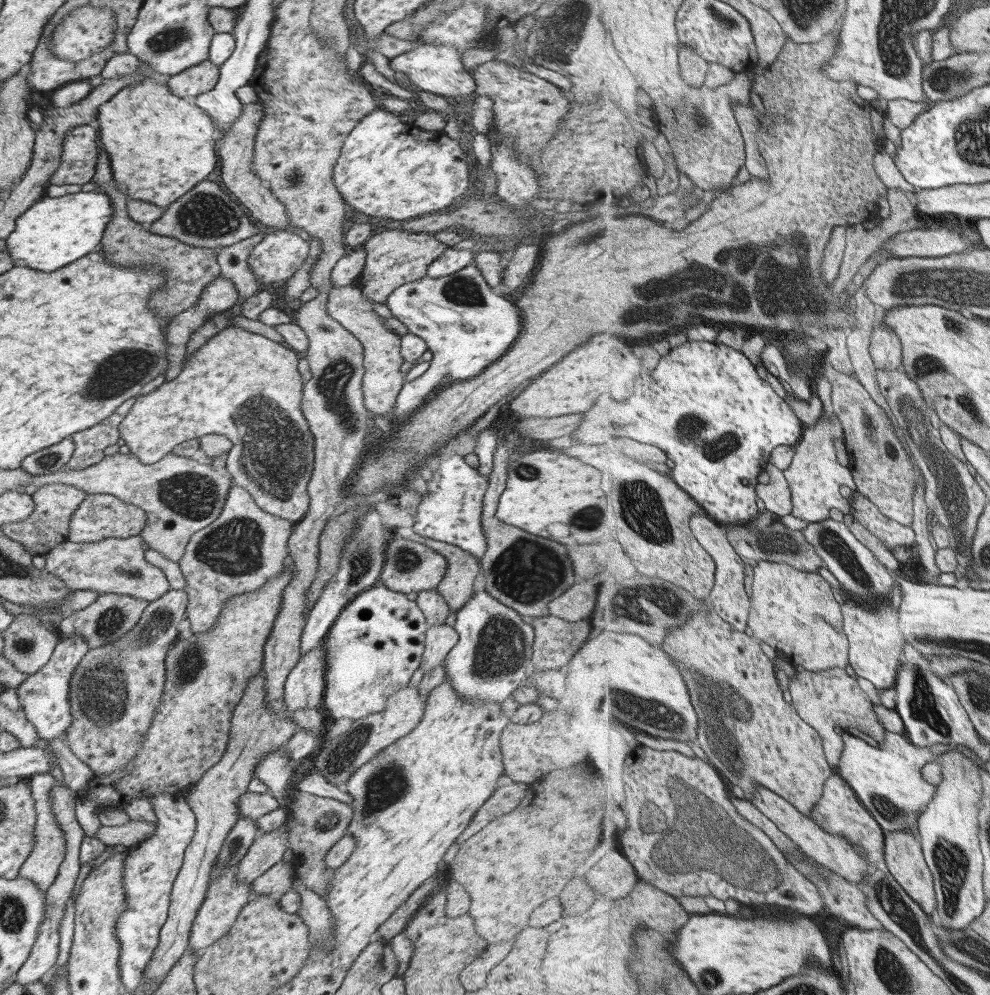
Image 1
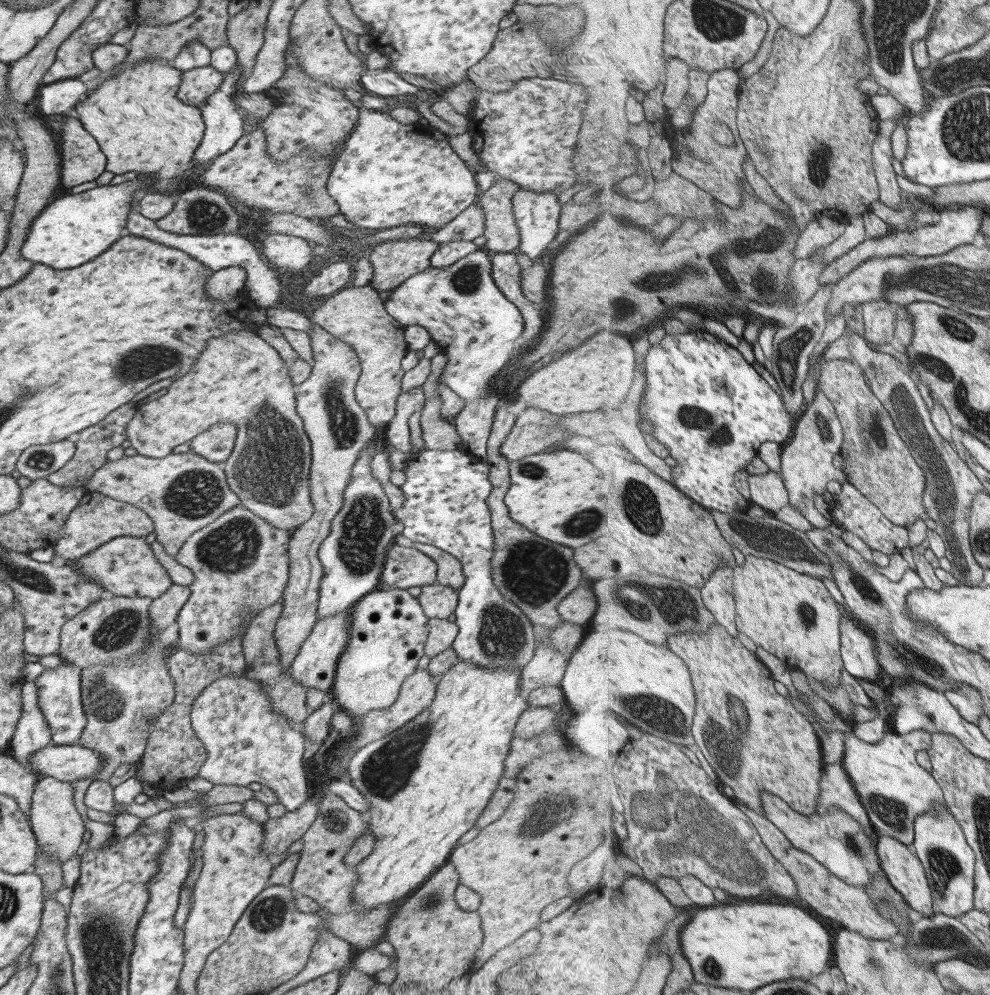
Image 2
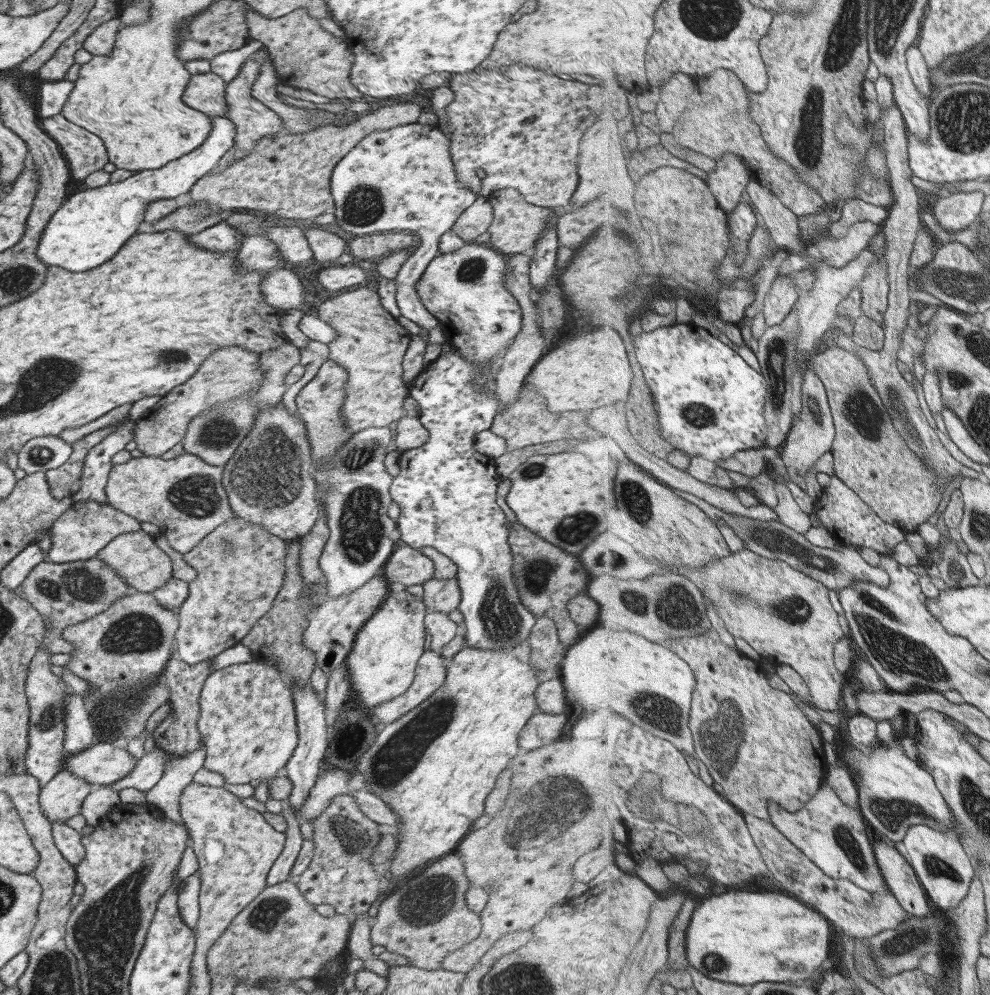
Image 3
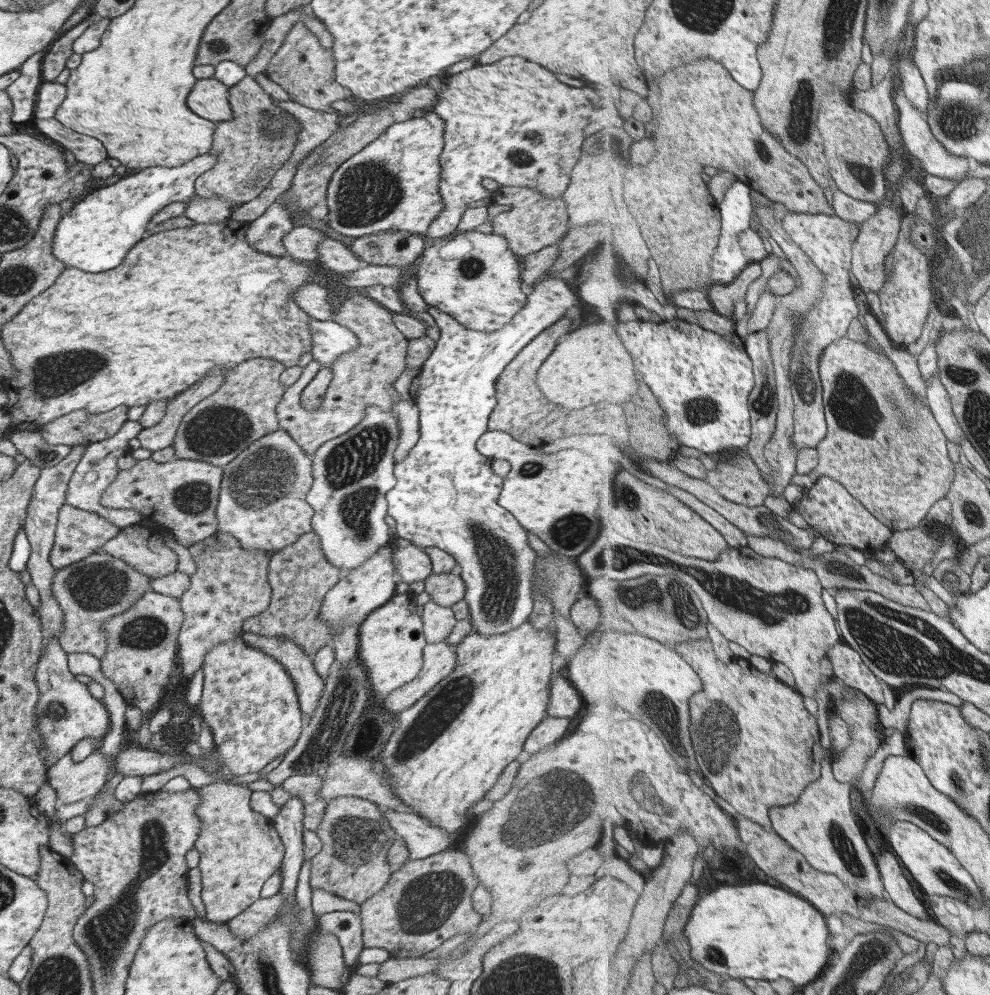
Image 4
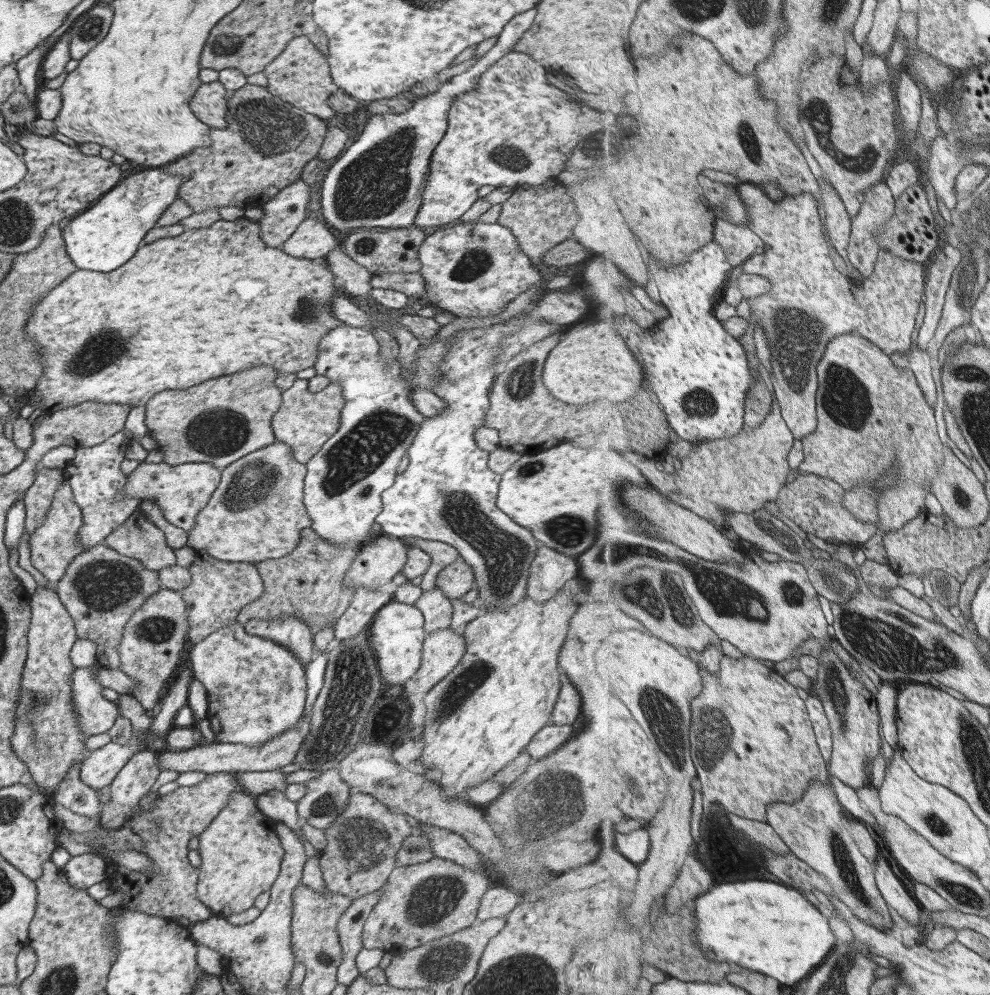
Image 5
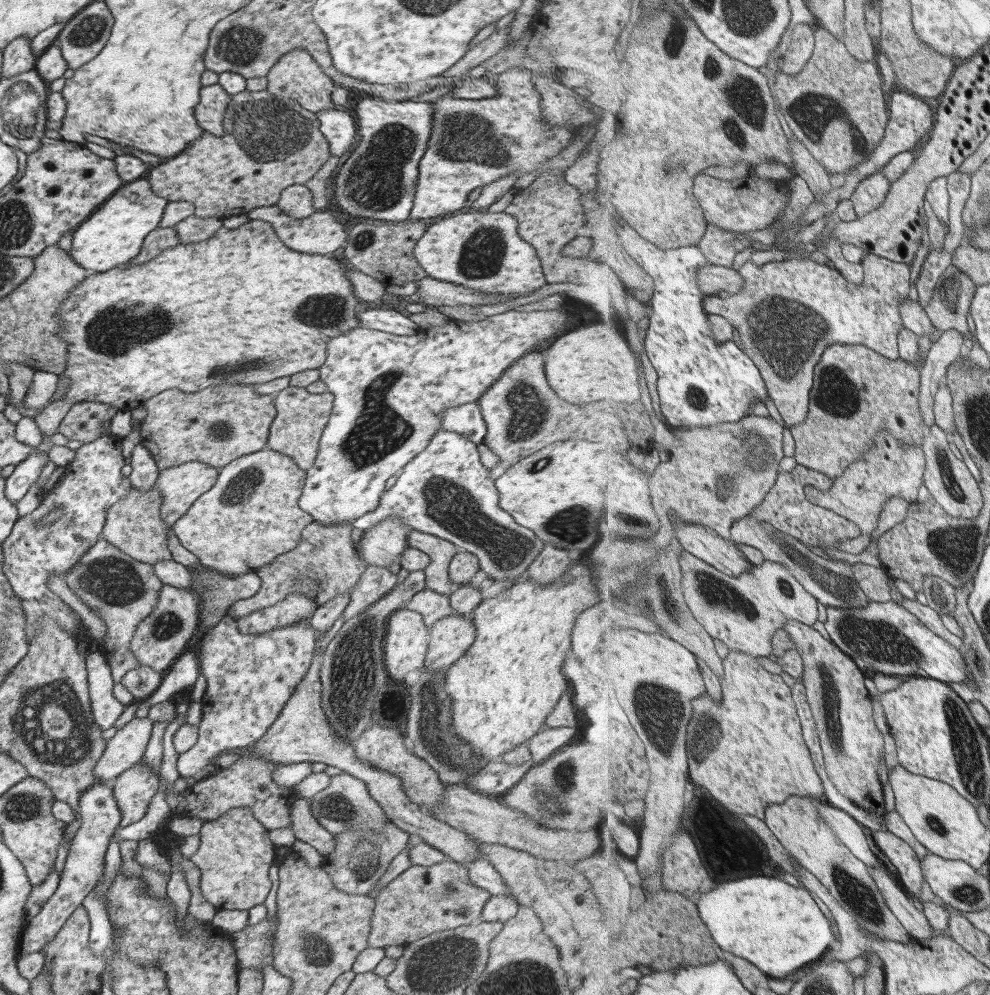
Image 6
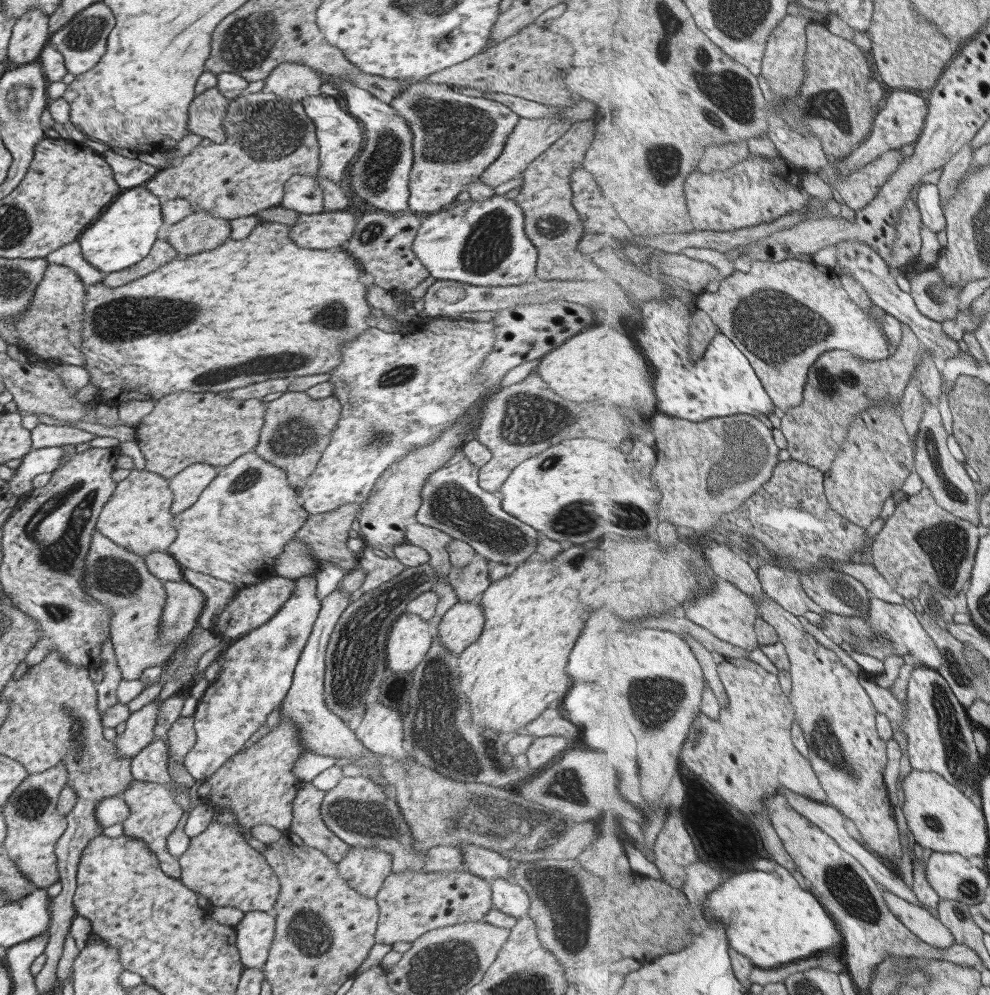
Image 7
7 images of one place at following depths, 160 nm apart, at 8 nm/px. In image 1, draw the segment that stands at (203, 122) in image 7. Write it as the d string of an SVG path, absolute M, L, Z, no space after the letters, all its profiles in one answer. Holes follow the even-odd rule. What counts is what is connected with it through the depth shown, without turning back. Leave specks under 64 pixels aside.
M207 58L197 64L185 67L181 72L165 78L171 95L183 98L197 97L214 87L218 79L218 67Z

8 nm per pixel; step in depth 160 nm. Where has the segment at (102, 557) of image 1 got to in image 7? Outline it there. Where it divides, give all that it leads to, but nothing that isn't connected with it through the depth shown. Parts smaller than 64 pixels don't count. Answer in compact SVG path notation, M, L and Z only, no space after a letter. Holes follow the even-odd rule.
M132 469L125 479L116 483L98 514L94 530L140 557L150 552L167 553L176 535L172 527L171 503L172 492L166 478L145 470Z

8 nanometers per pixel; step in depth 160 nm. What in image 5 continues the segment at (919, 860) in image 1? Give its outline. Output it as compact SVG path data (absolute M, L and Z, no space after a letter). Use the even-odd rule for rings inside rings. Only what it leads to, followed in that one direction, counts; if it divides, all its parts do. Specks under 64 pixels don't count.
M880 856L876 864L876 878L886 903L891 906L909 925L921 927L920 904L915 902L911 892L903 886L899 876L893 872L891 864Z

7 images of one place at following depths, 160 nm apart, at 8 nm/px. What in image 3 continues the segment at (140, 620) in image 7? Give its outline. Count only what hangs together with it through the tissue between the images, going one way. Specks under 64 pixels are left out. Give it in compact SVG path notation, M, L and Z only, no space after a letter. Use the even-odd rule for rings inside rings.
M96 556L87 560L66 563L52 563L47 561L40 562L33 566L28 572L27 578L20 583L23 598L40 614L42 620L48 622L48 629L45 630L44 622L44 636L40 640L39 647L46 648L50 654L68 654L73 650L65 638L62 638L62 630L69 625L77 624L86 618L94 617L99 612L104 611L113 601L118 598L133 594L136 592L130 586L123 583L123 579L119 575L115 575L115 571L111 570L104 562L101 562Z

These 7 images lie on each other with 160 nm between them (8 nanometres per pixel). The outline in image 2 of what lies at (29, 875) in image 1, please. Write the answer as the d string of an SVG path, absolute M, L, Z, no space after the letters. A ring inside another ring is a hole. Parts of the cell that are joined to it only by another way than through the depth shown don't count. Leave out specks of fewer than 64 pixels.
M43 777L35 783L28 824L36 841L37 856L51 855L63 865L76 852L85 832L84 824L73 805L72 783L59 781L52 777Z

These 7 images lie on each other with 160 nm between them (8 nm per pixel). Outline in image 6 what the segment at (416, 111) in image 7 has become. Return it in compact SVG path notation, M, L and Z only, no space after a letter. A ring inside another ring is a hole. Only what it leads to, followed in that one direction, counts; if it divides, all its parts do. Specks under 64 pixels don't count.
M515 67L496 74L493 80L497 96L479 100L455 99L450 96L441 97L429 103L434 108L432 114L431 134L423 156L418 162L418 179L408 220L438 218L451 215L451 212L467 206L467 195L477 186L485 186L495 179L517 172L527 174L535 166L542 165L554 154L563 150L575 135L576 128L555 128L549 130L540 117L540 95L536 90L536 82L527 69Z

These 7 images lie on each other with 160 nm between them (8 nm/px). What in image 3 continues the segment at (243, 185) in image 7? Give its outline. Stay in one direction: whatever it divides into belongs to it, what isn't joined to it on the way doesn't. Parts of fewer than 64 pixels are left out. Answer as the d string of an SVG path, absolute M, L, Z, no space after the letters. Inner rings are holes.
M254 54L249 55L241 65L238 75L226 83L224 88L224 98L225 103L227 103L225 116L229 117L236 126L236 135L233 146L221 156L221 160L219 160L216 168L211 171L221 172L229 164L241 159L243 155L247 154L255 146L257 140L262 136L283 132L281 119L278 117L278 114L275 114L261 102L251 97L251 85L258 72L259 64L255 62Z

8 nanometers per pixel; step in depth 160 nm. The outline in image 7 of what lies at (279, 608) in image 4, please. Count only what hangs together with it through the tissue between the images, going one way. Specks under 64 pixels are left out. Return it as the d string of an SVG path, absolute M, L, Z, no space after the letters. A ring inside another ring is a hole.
M350 502L328 513L310 514L305 519L301 528L294 534L294 538L297 538L298 542L303 543L308 549L308 552L310 552L312 561L315 562L313 572L319 567L319 562L332 562L345 572L345 575L358 566L356 554L347 549L345 541L353 520L358 518L360 508L361 506L359 504Z

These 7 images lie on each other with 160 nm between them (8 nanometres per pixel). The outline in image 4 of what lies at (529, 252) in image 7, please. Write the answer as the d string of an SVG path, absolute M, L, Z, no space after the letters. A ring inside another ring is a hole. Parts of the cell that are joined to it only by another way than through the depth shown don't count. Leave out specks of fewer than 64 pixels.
M469 230L438 240L434 246L425 247L415 270L417 292L429 307L441 311L459 322L461 327L483 333L495 333L523 308L526 296L521 293L520 261L508 247L501 234L483 234Z

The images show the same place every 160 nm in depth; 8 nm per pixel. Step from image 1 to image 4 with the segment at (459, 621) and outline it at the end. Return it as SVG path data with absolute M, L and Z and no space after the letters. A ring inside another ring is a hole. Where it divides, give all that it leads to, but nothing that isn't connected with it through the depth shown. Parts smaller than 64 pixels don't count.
M543 275L539 282L531 286L533 290L527 295L523 308L495 333L461 327L449 315L427 307L427 313L439 328L440 336L417 376L414 403L418 408L419 437L405 458L394 464L395 484L385 493L386 514L396 522L392 532L416 547L435 546L444 550L461 568L458 576L465 583L462 599L467 604L470 625L474 632L483 636L513 630L528 620L532 611L533 563L536 556L528 545L525 529L511 513L498 505L502 478L493 474L490 467L492 459L479 454L475 447L478 439L488 431L488 420L496 405L494 384L504 367L537 334L563 316L580 318L583 314L595 314L597 310L593 308L598 308L600 303L599 297L591 296L553 275Z

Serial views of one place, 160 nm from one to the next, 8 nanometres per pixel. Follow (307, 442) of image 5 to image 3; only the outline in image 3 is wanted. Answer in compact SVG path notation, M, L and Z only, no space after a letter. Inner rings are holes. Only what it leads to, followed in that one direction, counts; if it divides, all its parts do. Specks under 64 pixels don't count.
M367 287L343 292L335 298L319 303L316 318L326 322L335 331L333 342L328 345L307 340L305 348L299 350L300 362L304 367L301 379L287 386L282 394L285 408L298 418L294 403L299 389L311 380L326 359L335 362L347 372L347 382L341 407L345 430L349 434L370 426L385 427L393 420L399 419L404 410L401 403L408 396L402 375L402 359L410 340L408 333L397 320L380 306L377 293Z

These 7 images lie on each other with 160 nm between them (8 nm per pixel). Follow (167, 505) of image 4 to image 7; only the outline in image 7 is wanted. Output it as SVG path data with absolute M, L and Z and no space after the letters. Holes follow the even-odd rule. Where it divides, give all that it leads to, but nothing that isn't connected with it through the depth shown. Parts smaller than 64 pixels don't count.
M195 463L168 478L168 487L172 492L170 504L172 516L189 508L221 469L222 467L214 467L205 463Z

